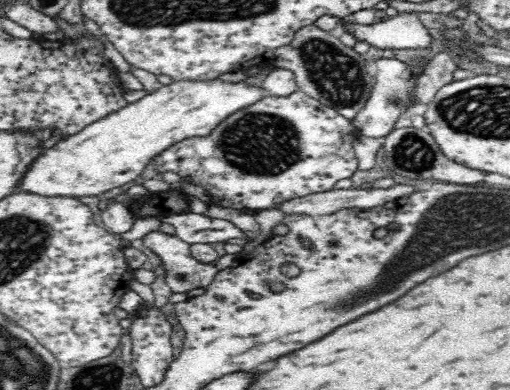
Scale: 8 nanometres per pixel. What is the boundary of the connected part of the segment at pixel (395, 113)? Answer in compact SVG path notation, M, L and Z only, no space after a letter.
M380 58L375 61L376 74L374 87L364 103L364 107L358 111L351 120L360 135L379 138L388 135L396 122L402 115L405 115L408 108L415 104L413 100L413 89L417 86L418 74L411 70L411 66L395 58Z

